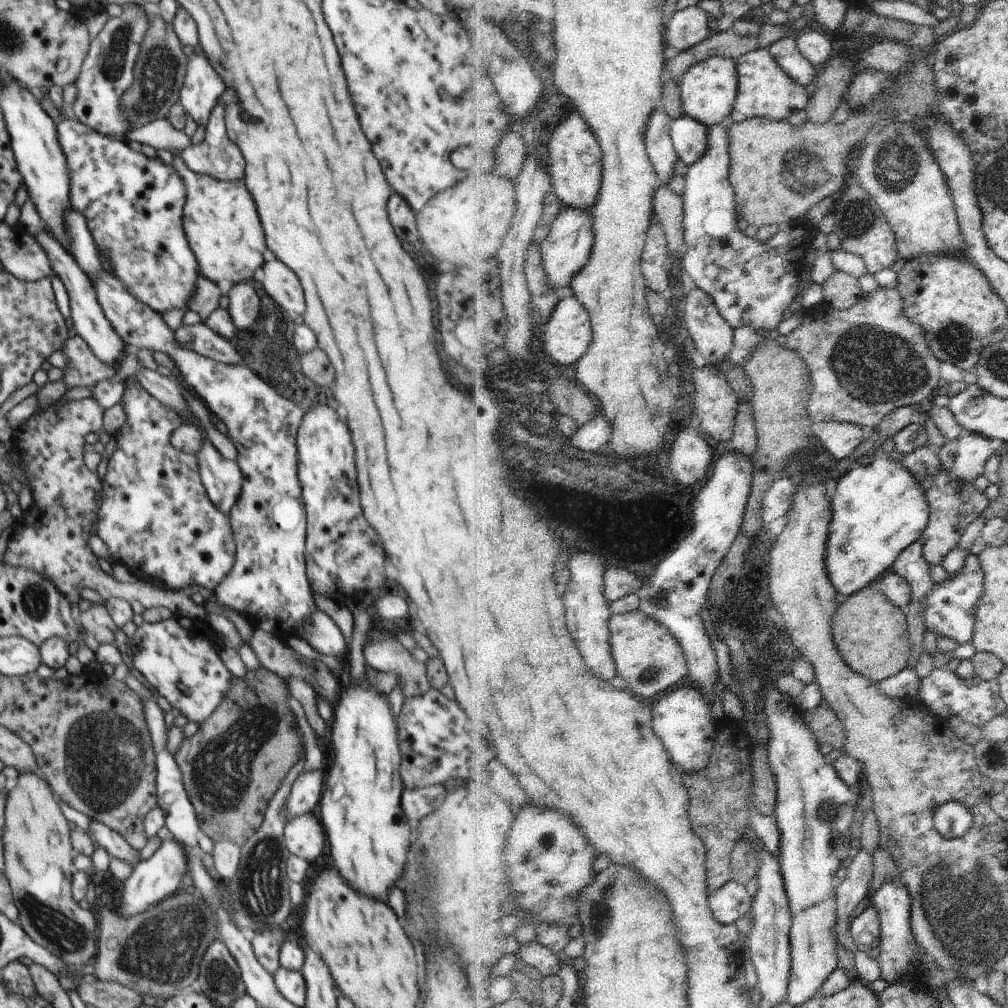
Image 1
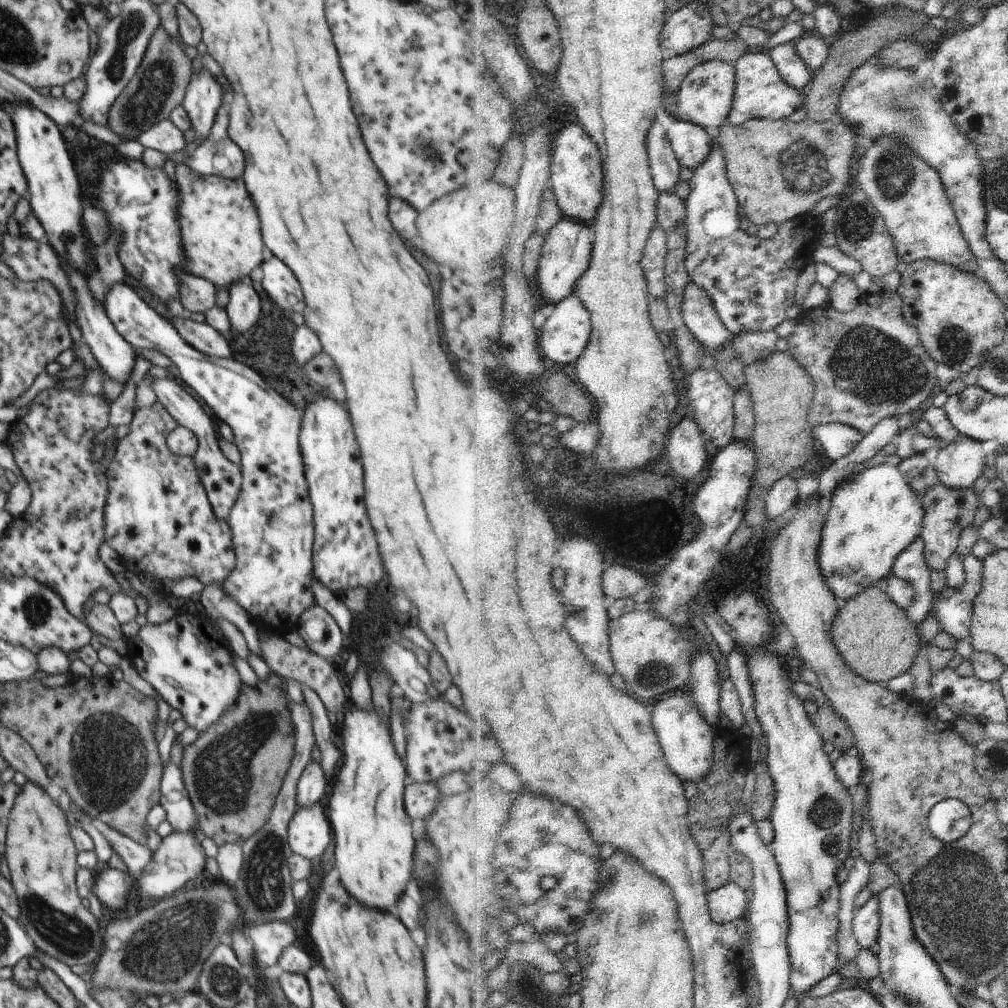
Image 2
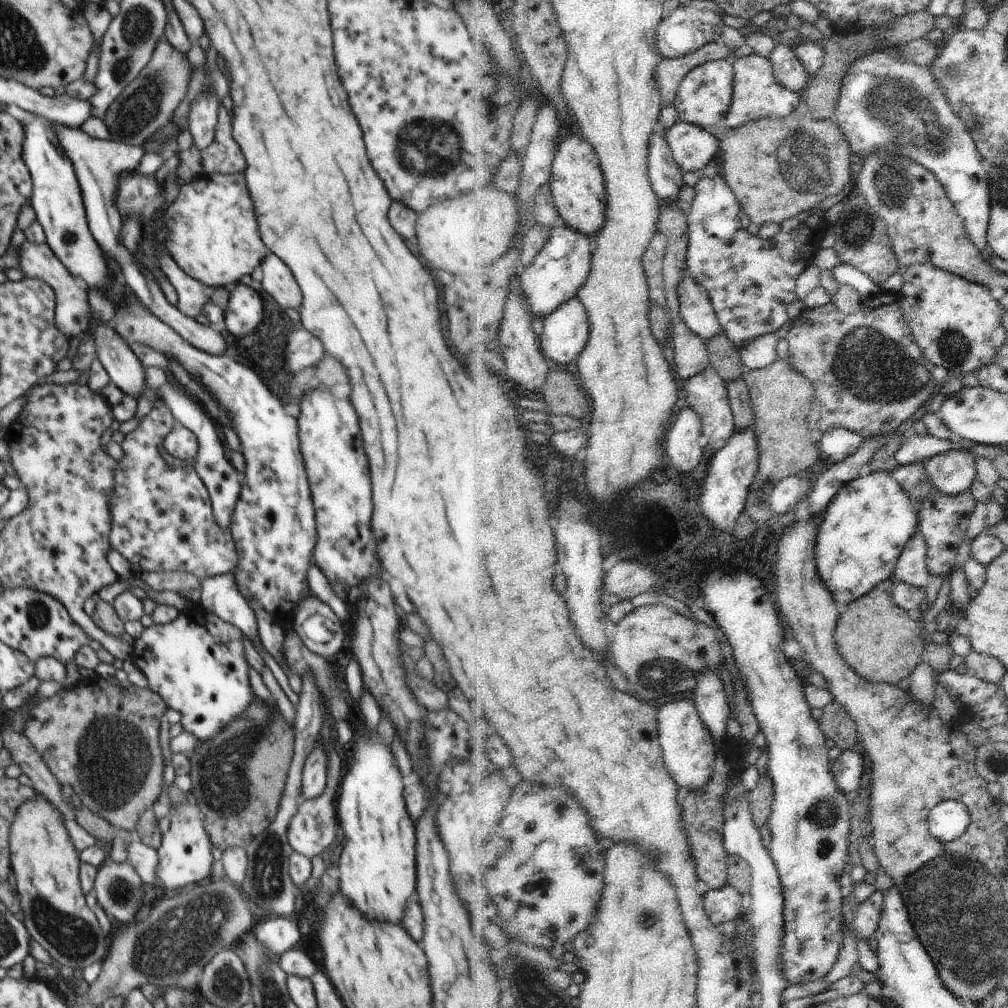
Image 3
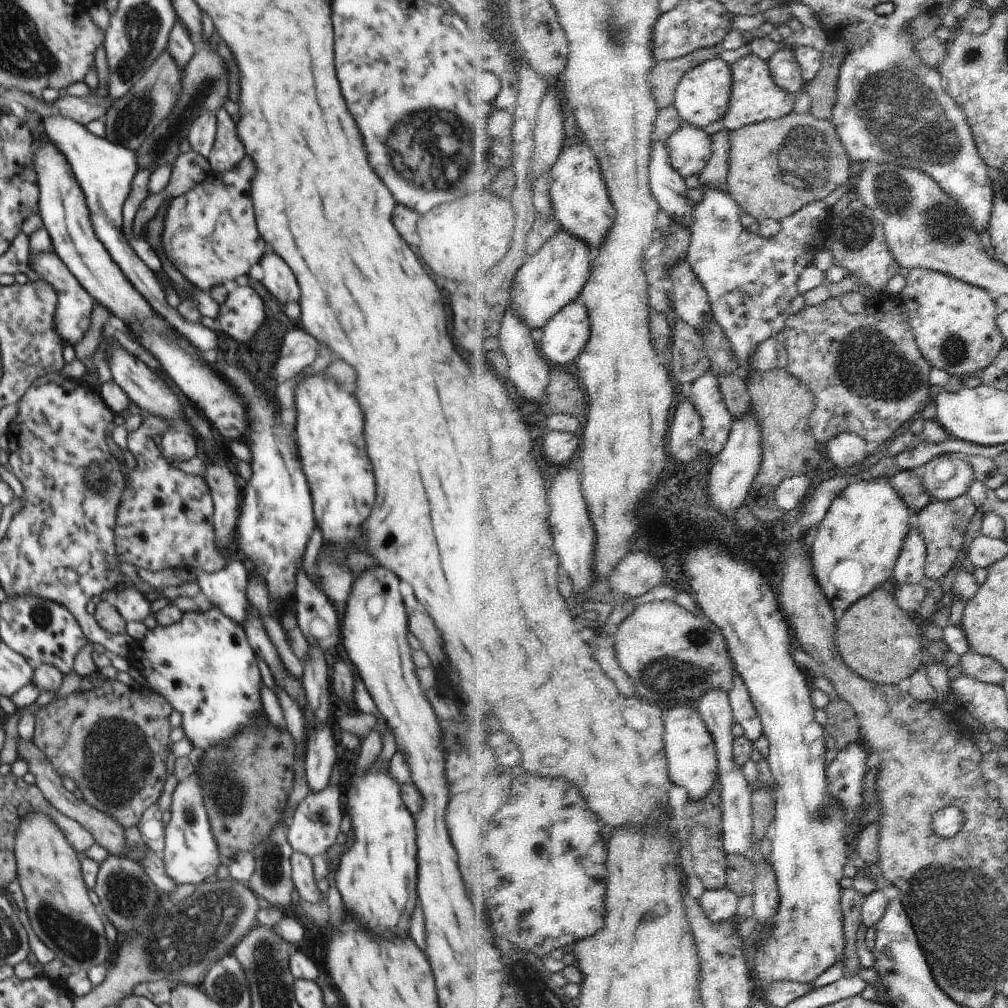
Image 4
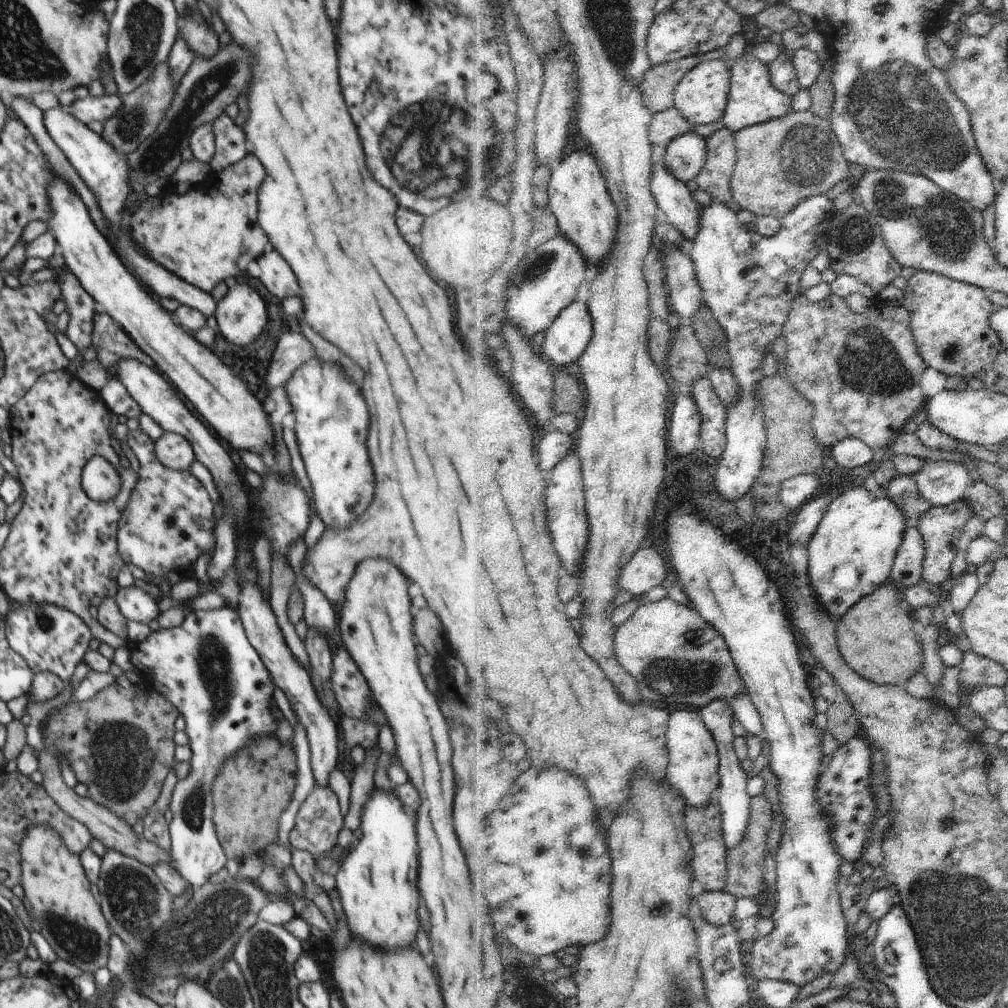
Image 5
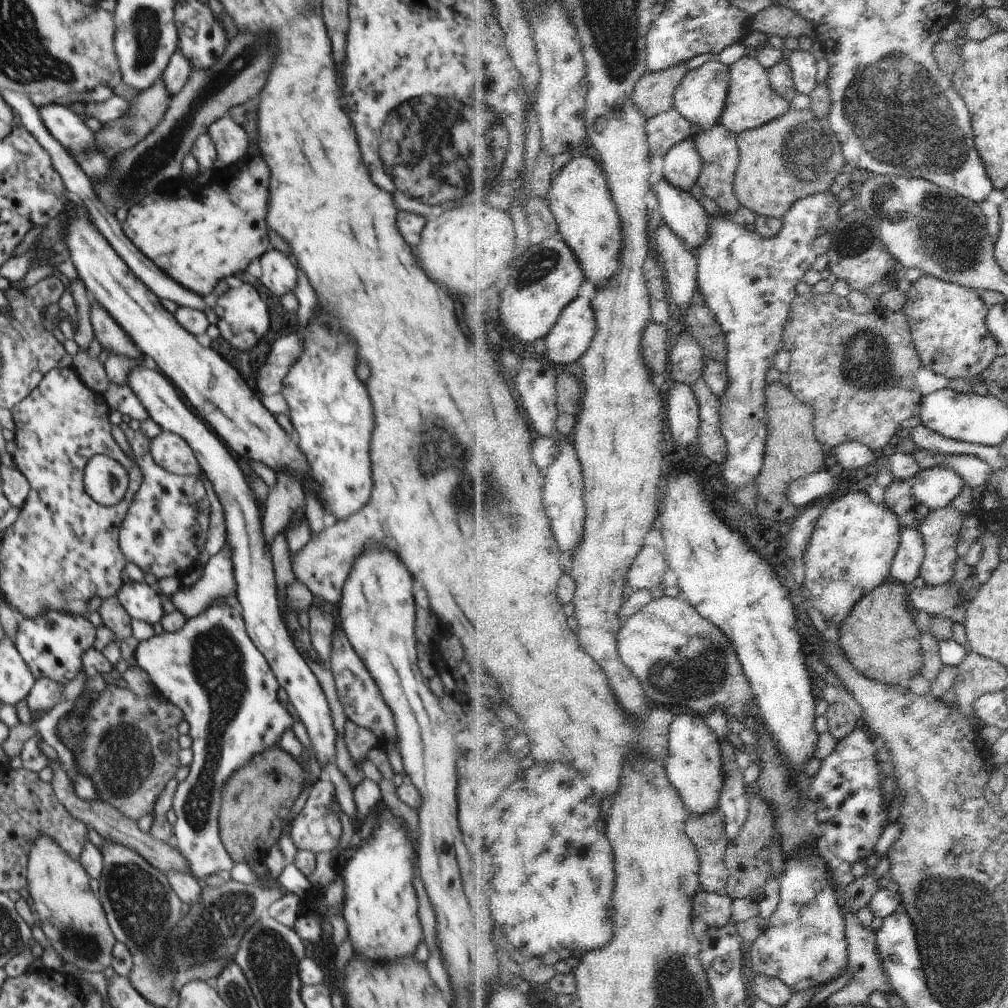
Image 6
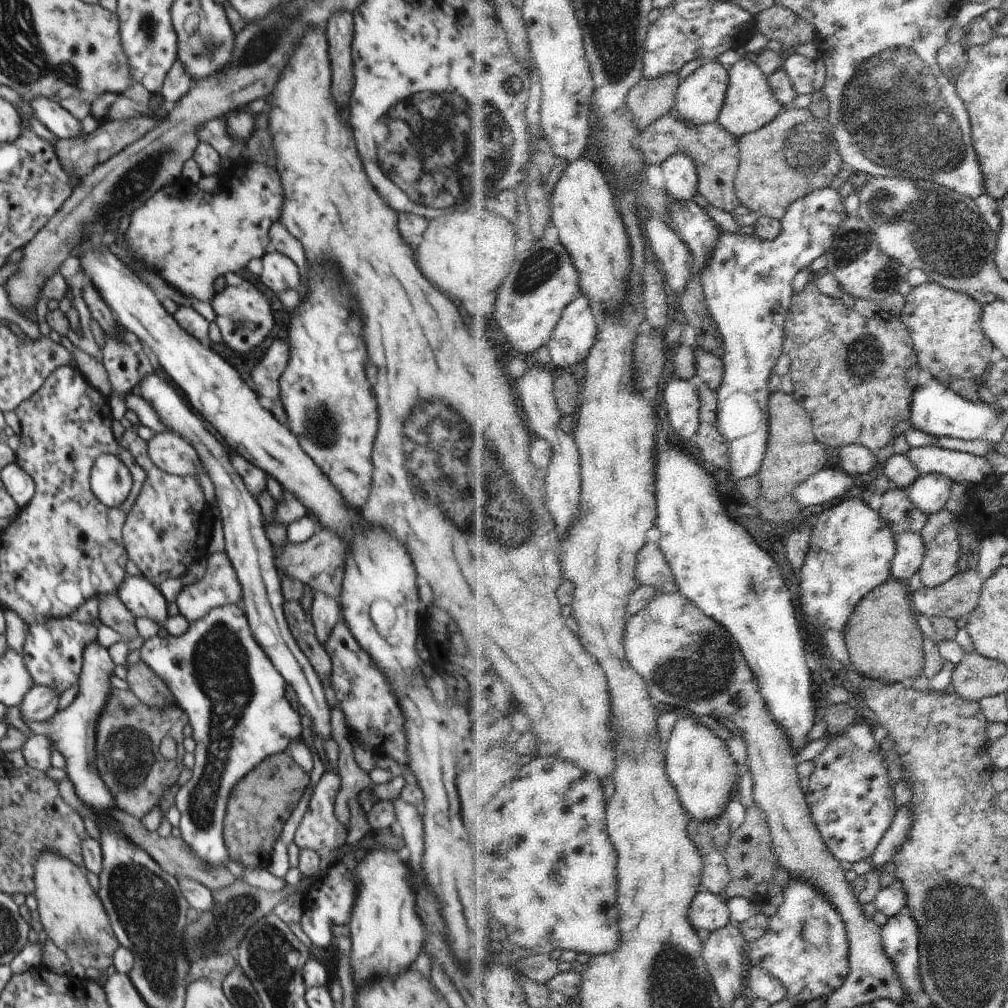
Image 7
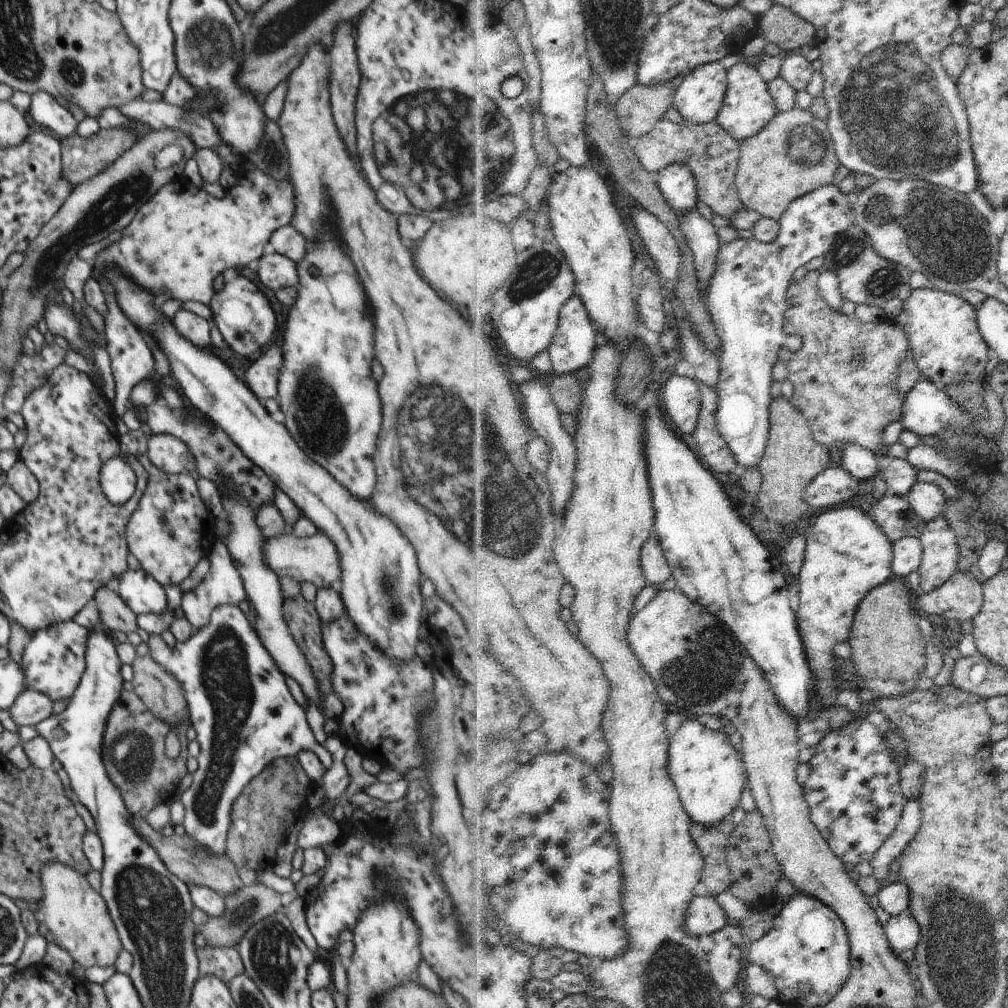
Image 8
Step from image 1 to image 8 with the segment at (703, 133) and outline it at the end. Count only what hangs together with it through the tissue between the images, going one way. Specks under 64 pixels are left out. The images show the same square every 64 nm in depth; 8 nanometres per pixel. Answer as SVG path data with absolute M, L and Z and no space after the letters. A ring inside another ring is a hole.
M672 164L663 170L659 188L667 203L679 215L696 210L699 198L699 179L686 164Z

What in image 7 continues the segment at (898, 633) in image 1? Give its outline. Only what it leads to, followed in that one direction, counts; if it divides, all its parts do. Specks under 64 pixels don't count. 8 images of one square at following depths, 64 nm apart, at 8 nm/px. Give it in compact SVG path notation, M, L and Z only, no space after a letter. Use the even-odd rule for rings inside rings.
M903 580L885 582L864 597L848 626L848 648L851 668L863 677L898 684L918 678L924 668L922 634L916 624L913 602L910 602L910 585Z

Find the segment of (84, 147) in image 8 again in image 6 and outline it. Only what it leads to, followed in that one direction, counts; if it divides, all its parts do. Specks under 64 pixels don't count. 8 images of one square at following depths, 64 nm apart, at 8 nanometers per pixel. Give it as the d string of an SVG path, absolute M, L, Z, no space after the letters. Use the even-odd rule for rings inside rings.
M163 79L152 84L152 88L148 90L141 90L140 94L130 100L130 110L122 118L102 124L101 129L94 133L94 140L98 150L108 158L114 159L118 154L136 146L140 140L144 140L156 128L156 125L162 120L166 109L169 107L169 100L171 99L166 84Z

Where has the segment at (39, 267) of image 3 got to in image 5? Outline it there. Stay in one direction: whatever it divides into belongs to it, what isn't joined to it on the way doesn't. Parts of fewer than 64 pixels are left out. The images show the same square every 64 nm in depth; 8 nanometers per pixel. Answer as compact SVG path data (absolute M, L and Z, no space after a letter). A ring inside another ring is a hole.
M60 267L56 281L62 288L61 299L70 315L64 334L74 343L79 354L83 354L92 344L93 318L98 306L72 271L66 272Z

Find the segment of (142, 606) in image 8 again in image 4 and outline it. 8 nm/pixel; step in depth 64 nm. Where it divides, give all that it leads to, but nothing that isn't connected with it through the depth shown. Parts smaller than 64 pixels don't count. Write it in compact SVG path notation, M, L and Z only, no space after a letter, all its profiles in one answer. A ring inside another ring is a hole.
M134 586L119 590L112 601L125 621L143 621L154 615L151 610L152 602Z

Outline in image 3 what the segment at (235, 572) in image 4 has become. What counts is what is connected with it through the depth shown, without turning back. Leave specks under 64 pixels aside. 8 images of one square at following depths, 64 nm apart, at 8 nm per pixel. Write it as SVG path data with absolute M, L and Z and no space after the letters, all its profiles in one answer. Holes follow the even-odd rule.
M227 573L222 575L217 575L211 578L206 578L201 582L201 593L202 596L199 601L199 606L201 606L206 612L214 614L220 621L228 622L235 628L240 630L240 633L250 639L250 642L258 651L258 654L262 657L262 660L266 666L272 671L274 676L276 676L282 682L285 682L286 676L283 670L280 668L279 664L275 659L265 650L261 645L261 640L259 638L257 619L255 613L250 608L249 604L244 601L244 598L240 595L239 589L235 584L233 573Z

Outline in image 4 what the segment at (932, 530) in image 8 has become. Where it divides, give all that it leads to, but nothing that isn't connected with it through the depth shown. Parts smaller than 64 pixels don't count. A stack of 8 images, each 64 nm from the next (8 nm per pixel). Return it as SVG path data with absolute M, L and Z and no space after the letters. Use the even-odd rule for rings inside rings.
M967 494L950 500L950 502L931 500L928 506L915 516L915 527L922 533L927 550L924 564L925 580L941 581L948 574L948 570L954 567L956 554L962 550L966 524L970 524L970 518L976 512L974 503Z

